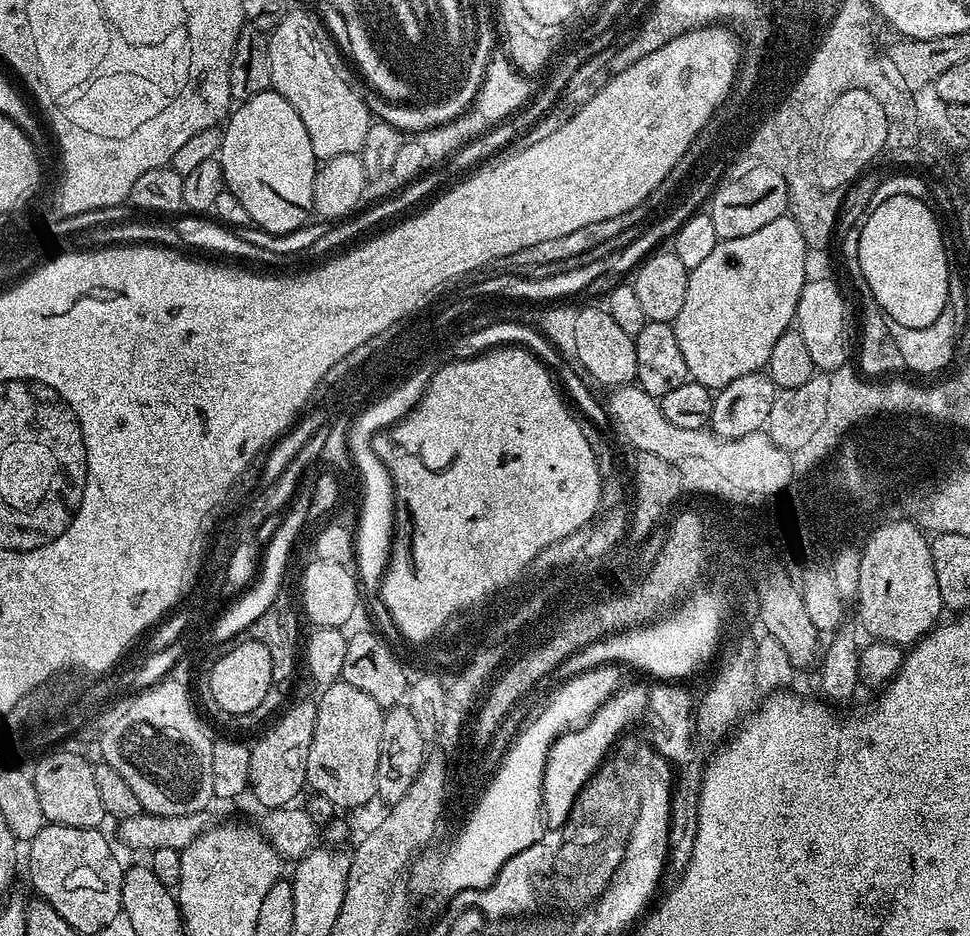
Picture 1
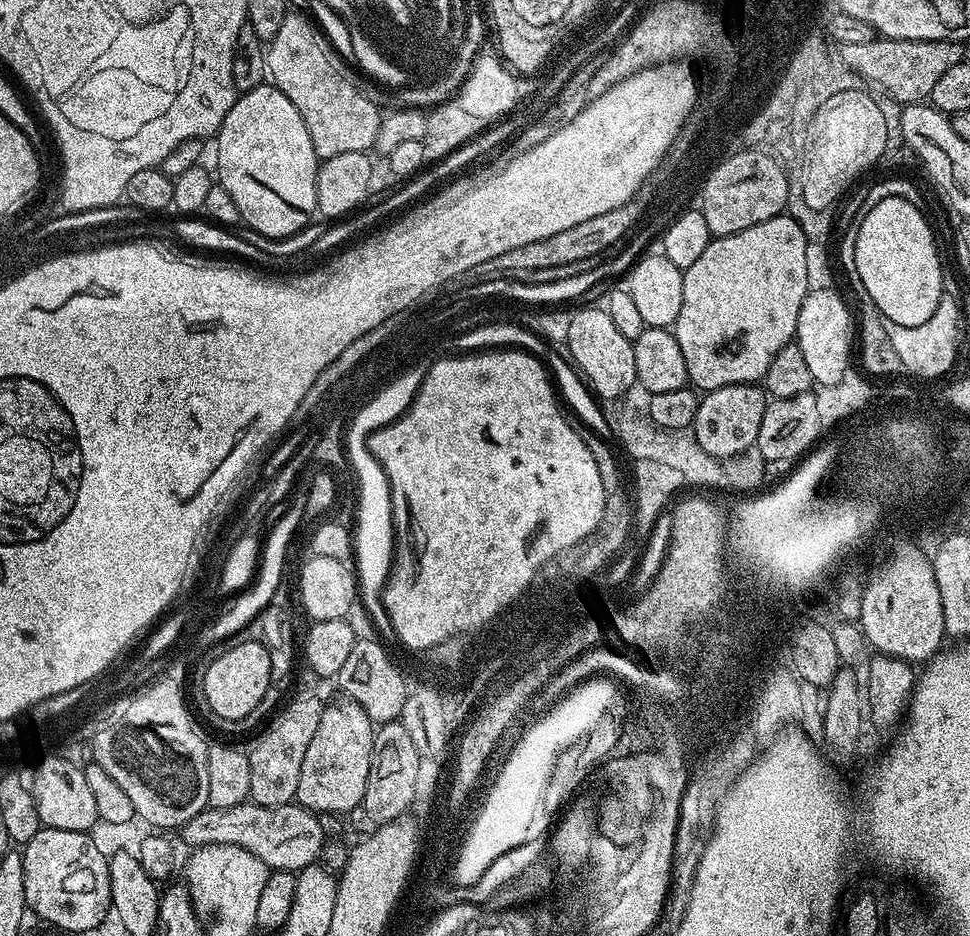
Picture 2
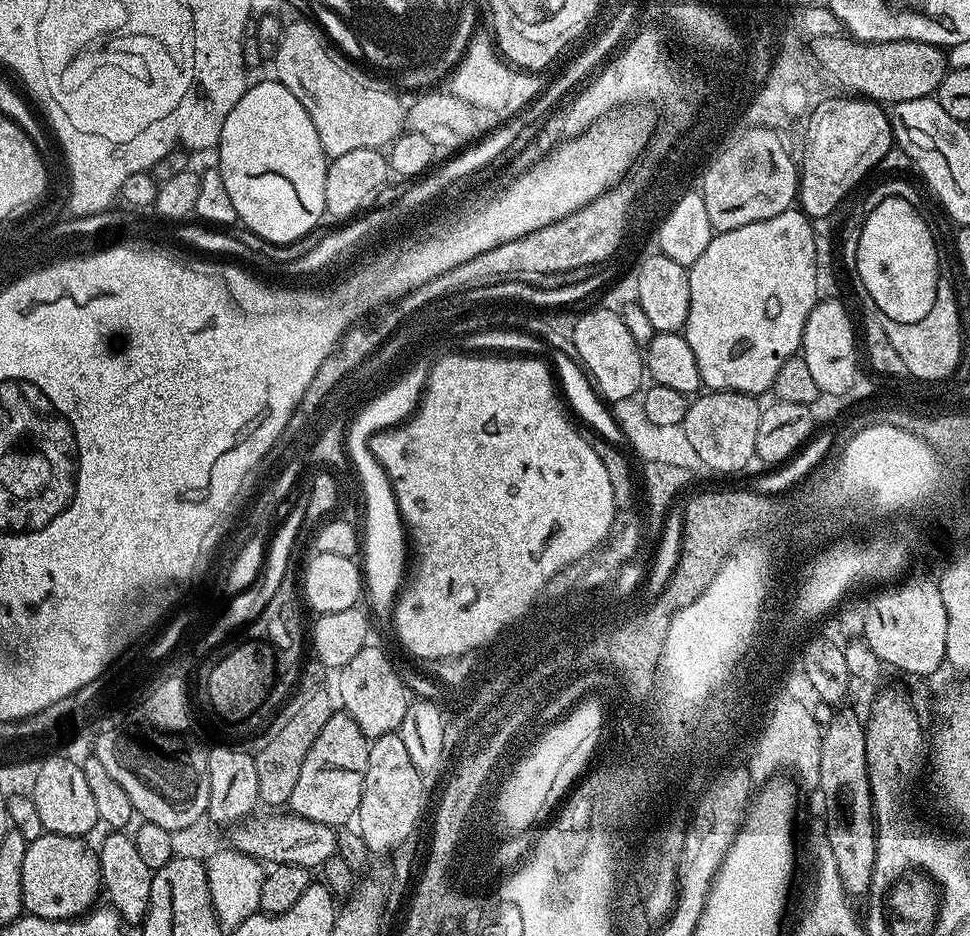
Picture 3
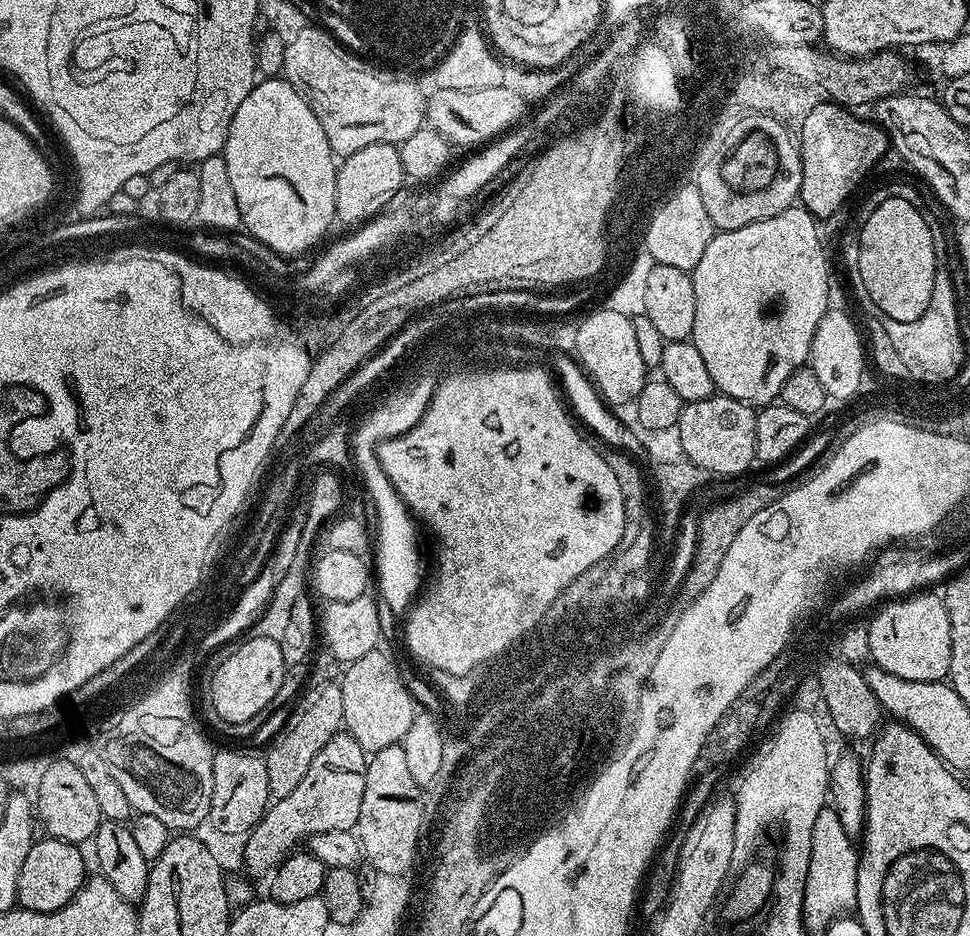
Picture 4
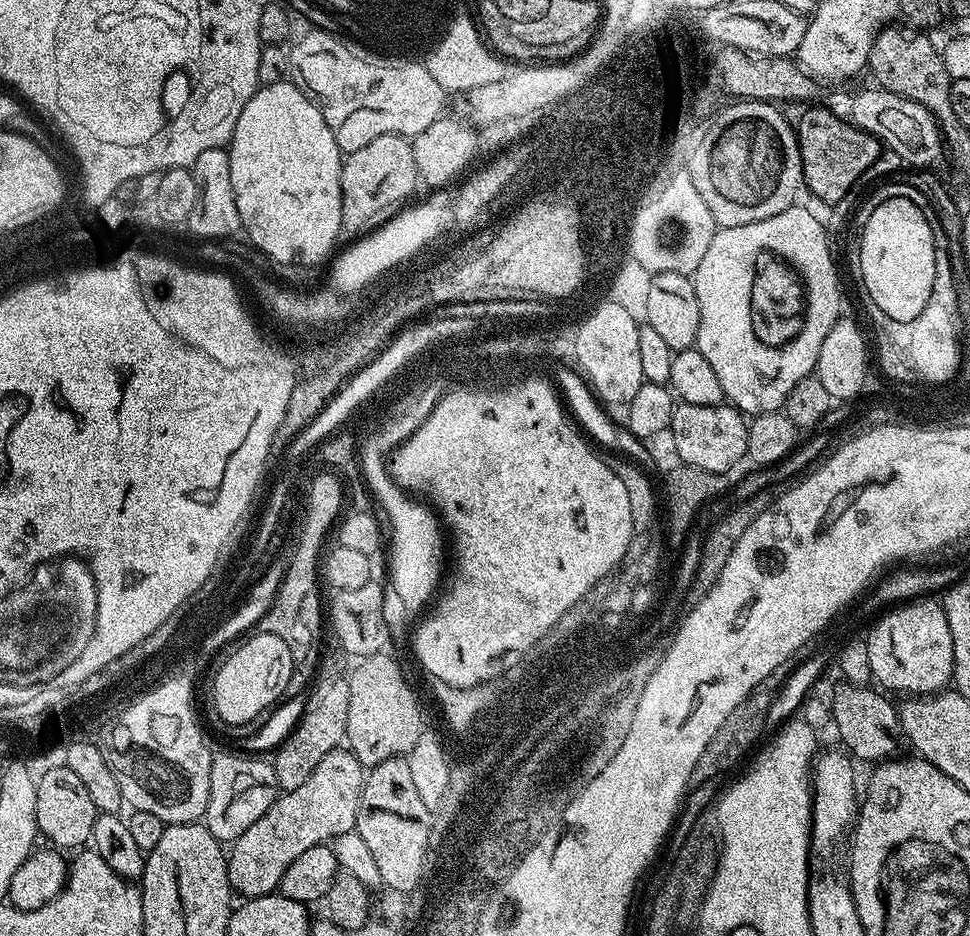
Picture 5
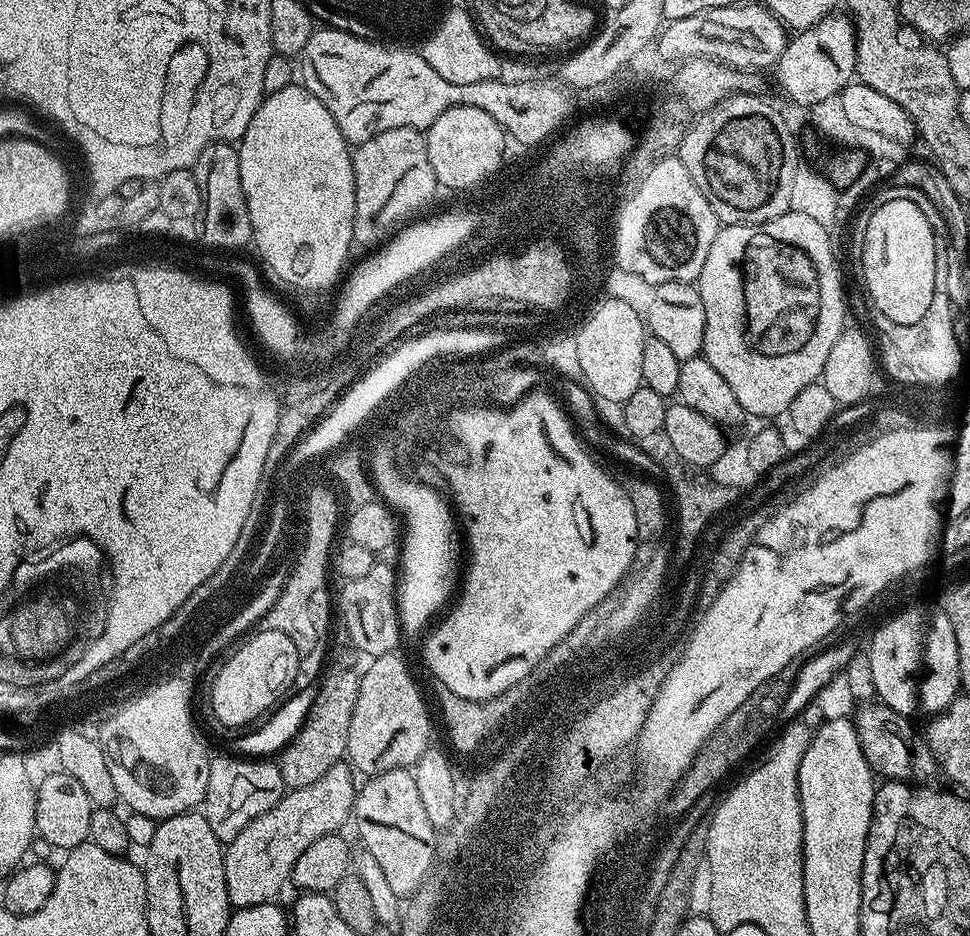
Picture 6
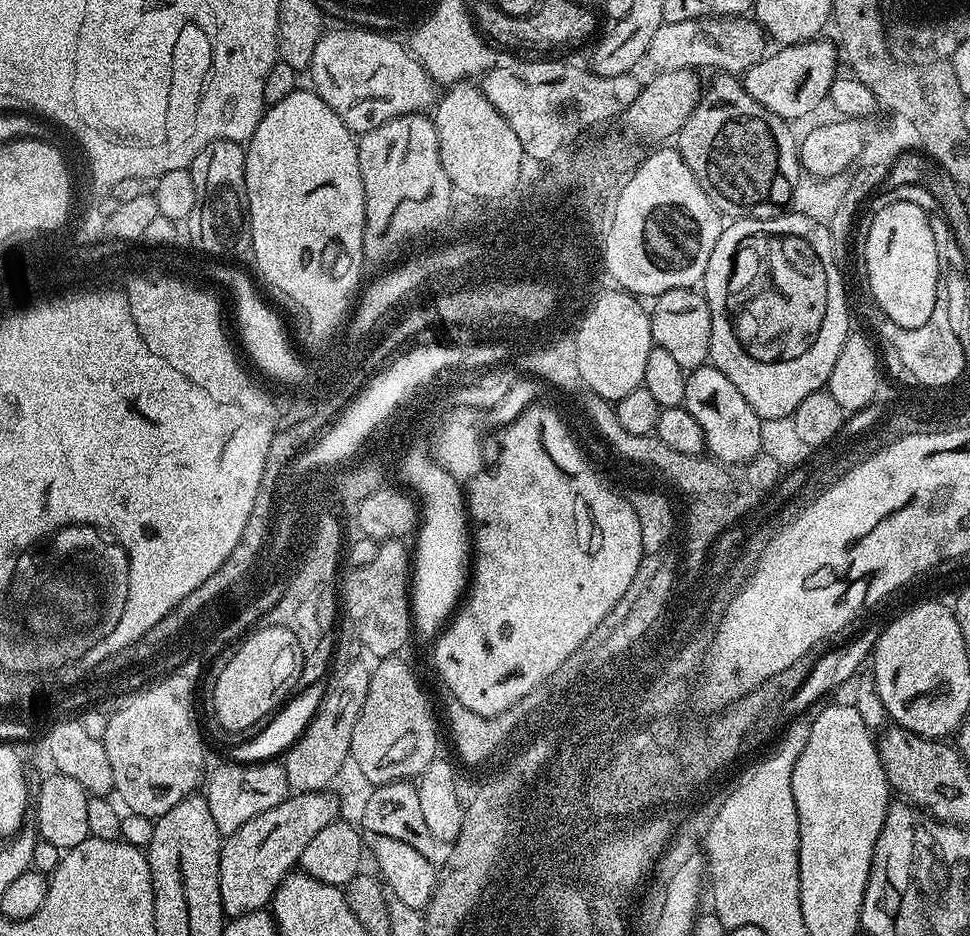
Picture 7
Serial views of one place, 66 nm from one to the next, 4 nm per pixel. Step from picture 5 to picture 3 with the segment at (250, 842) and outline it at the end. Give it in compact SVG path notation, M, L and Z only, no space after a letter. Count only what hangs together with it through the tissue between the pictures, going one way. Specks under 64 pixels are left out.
M343 710L333 711L330 722L322 726L322 734L314 738L306 762L302 762L302 774L294 785L287 807L290 812L311 822L328 825L347 825L360 810L362 786L366 782L366 762L370 740L362 734L358 722Z

